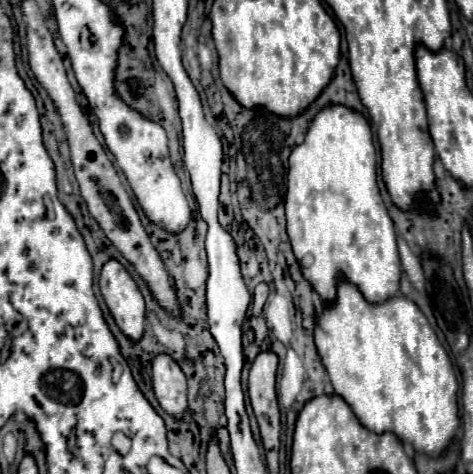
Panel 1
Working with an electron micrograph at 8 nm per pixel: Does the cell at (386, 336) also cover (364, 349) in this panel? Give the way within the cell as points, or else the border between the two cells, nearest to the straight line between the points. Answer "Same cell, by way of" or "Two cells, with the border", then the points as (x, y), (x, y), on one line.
Same cell, by way of (375, 340)

